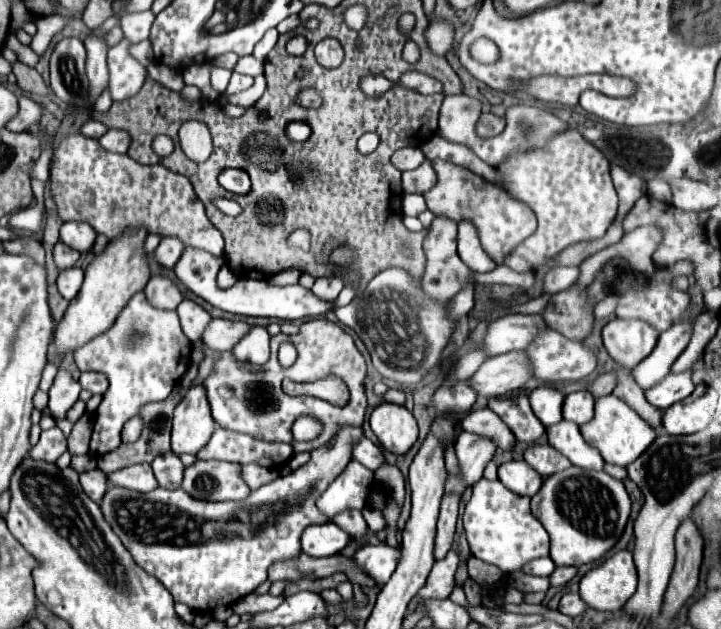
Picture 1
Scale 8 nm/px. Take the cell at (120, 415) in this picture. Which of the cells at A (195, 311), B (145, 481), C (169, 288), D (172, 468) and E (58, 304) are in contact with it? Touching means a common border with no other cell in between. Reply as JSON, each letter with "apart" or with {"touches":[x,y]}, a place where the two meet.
{"A":{"touches":[181,327]},"B":"apart","C":{"touches":[153,305]},"D":"apart","E":"apart"}

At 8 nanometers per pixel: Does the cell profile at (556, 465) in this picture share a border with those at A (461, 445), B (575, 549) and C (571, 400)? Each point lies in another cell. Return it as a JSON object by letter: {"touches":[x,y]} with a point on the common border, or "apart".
{"A":"apart","B":{"touches":[557,472]},"C":"apart"}

